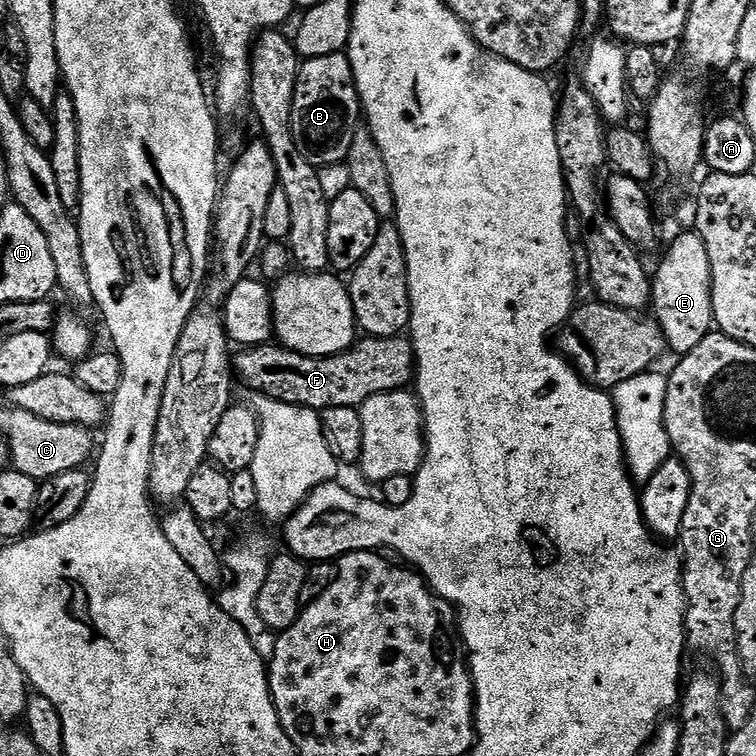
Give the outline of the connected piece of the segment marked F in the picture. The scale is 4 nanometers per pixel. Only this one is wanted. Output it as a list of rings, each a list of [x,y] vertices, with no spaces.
[[[403,335],[399,336],[368,336],[367,338],[357,339],[356,343],[351,348],[344,352],[338,353],[336,356],[307,356],[306,354],[298,354],[294,350],[285,348],[276,342],[269,342],[267,344],[253,344],[251,346],[244,346],[239,349],[240,353],[235,353],[234,356],[234,376],[237,381],[240,380],[248,388],[253,388],[256,392],[261,392],[264,396],[269,396],[272,400],[281,400],[282,403],[288,404],[292,408],[314,408],[323,410],[326,408],[333,408],[334,406],[346,406],[347,408],[359,409],[360,405],[366,403],[368,399],[379,392],[398,392],[407,389],[413,383],[414,373],[416,370],[416,351],[412,348],[411,339],[405,338]]]

